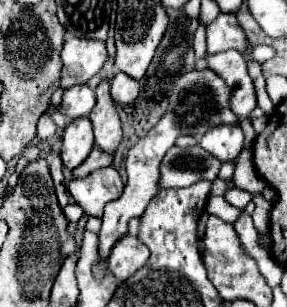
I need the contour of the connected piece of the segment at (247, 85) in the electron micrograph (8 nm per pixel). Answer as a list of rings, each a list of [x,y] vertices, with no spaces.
[[[226,50],[226,52],[206,56],[206,62],[208,68],[214,70],[232,88],[230,108],[234,110],[234,114],[238,114],[240,127],[246,136],[243,148],[252,147],[256,132],[250,122],[250,112],[256,108],[256,94],[244,56],[236,50]]]

